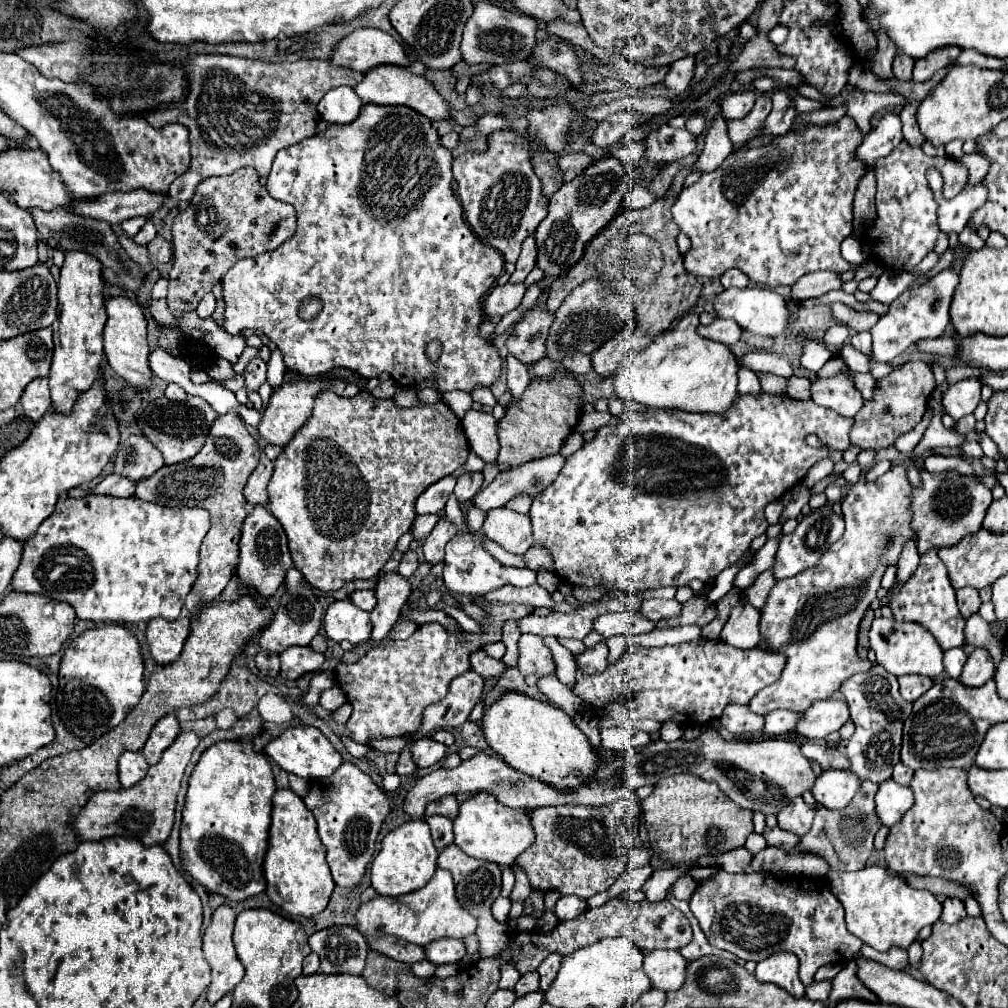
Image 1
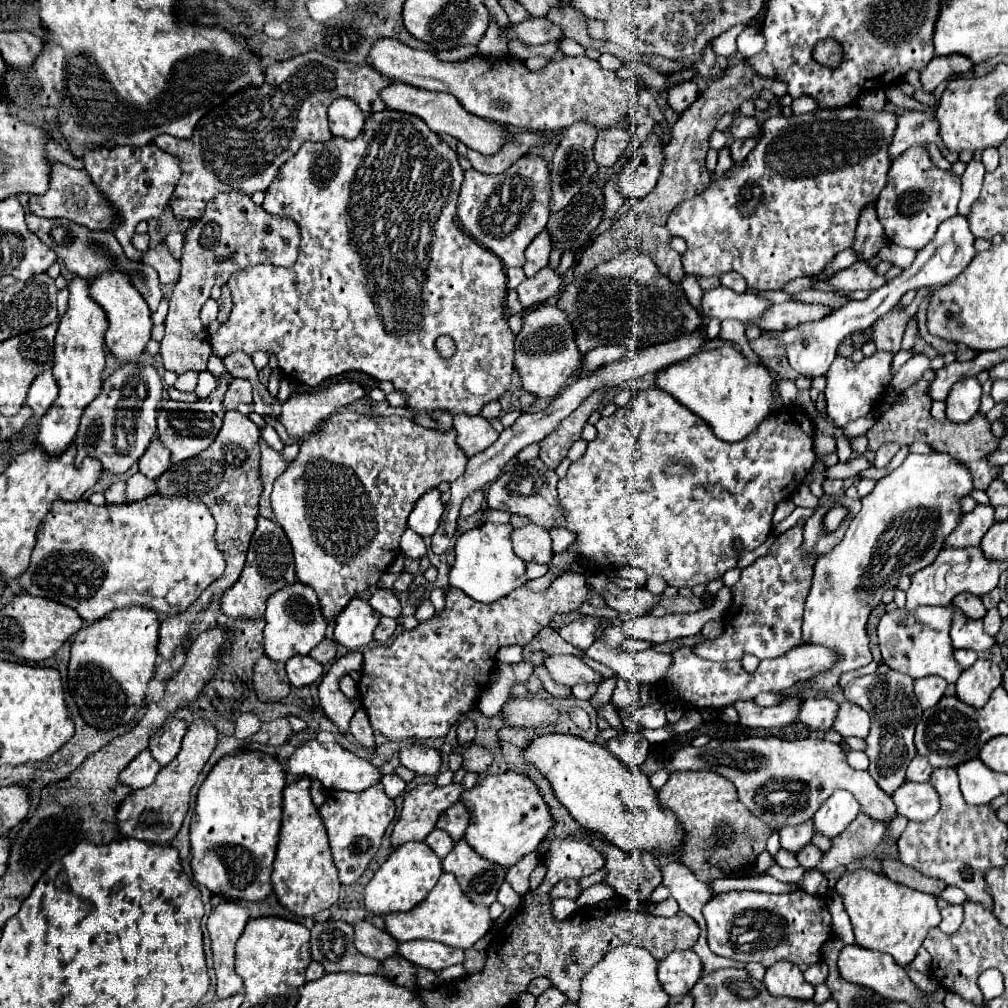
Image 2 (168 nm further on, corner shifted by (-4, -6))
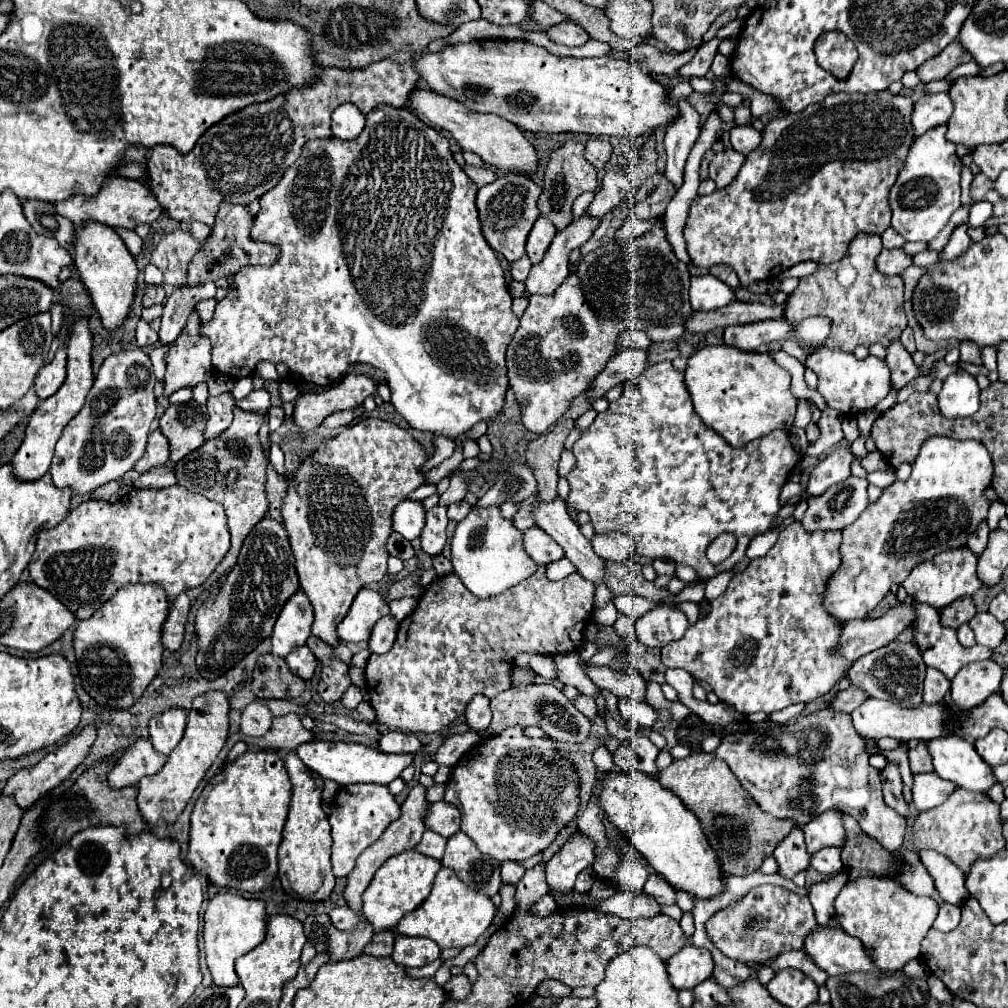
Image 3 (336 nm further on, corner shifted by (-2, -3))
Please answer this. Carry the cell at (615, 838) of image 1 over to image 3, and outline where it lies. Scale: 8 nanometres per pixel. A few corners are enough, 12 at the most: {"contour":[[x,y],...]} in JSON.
{"contour":[[651,872],[643,892],[659,904],[673,904],[675,892]]}

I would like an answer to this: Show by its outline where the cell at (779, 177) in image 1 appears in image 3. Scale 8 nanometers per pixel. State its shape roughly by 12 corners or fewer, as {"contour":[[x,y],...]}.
{"contour":[[911,98],[771,118],[693,198],[693,264],[741,284],[891,224]]}

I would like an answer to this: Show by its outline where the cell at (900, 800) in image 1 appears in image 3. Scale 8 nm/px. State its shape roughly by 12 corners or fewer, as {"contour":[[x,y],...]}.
{"contour":[[935,772],[913,776],[913,806],[923,812],[947,800],[957,784]]}

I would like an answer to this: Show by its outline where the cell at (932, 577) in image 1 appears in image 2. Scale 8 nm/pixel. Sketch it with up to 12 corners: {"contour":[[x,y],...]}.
{"contour":[[953,609],[951,639],[955,649],[987,651],[997,639],[983,621],[971,621]]}

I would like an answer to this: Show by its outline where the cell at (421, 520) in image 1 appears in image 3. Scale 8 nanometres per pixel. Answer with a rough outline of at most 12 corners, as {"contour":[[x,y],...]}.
{"contour":[[397,532],[389,536],[391,556],[409,560],[415,556],[411,542]]}

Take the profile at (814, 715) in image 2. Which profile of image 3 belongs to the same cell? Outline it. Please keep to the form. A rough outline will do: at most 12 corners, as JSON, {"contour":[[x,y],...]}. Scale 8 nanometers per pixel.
{"contour":[[849,686],[829,702],[833,712],[853,712],[865,692]]}

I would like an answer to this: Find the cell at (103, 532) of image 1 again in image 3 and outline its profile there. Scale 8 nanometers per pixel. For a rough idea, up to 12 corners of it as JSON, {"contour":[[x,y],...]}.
{"contour":[[179,484],[87,500],[37,534],[31,580],[79,620],[125,584],[169,600],[229,552]]}

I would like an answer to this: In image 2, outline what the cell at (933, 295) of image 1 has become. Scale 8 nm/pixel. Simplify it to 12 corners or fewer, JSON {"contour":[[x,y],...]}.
{"contour":[[893,355],[837,357],[825,375],[837,427],[873,409],[893,379]]}

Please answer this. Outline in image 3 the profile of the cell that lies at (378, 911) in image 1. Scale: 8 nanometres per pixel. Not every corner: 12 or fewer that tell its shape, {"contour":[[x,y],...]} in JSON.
{"contour":[[441,868],[395,932],[465,948],[489,928],[493,902]]}

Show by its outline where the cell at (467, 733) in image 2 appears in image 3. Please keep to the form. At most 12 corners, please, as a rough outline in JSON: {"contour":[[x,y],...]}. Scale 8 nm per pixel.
{"contour":[[477,732],[453,734],[435,762],[455,766],[481,738]]}

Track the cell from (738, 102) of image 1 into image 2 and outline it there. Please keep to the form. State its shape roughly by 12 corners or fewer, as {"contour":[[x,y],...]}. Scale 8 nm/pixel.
{"contour":[[735,115],[731,135],[749,139],[759,133],[755,117]]}

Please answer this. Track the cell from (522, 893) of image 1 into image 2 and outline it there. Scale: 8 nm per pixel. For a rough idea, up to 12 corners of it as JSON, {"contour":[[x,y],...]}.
{"contour":[[529,853],[507,869],[507,883],[519,893],[529,891],[529,875],[541,853]]}

